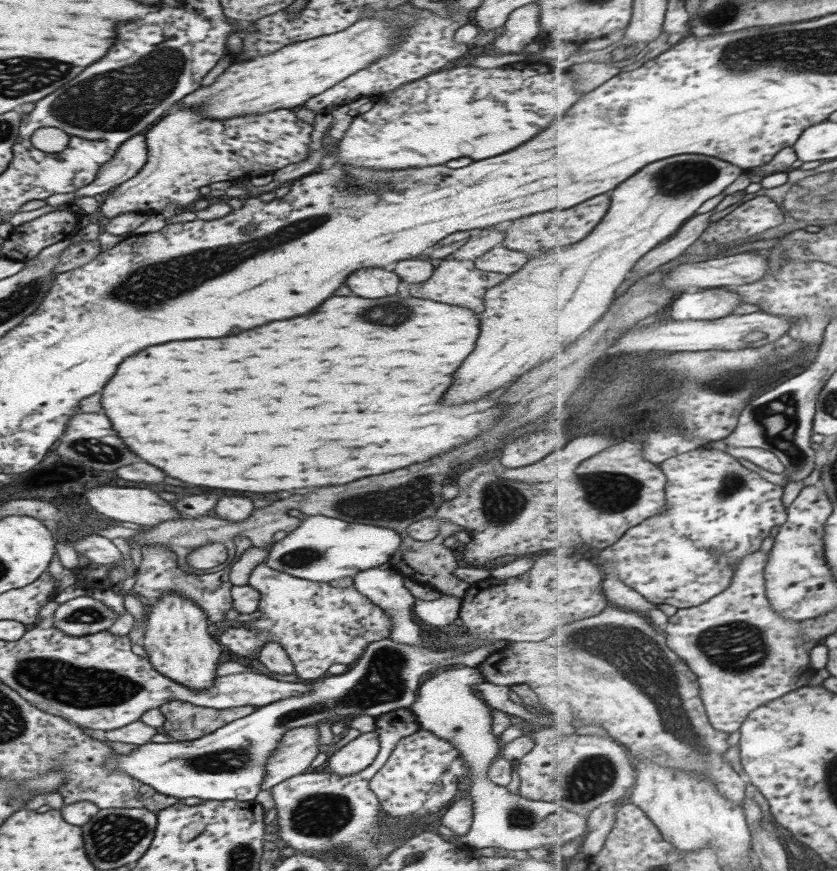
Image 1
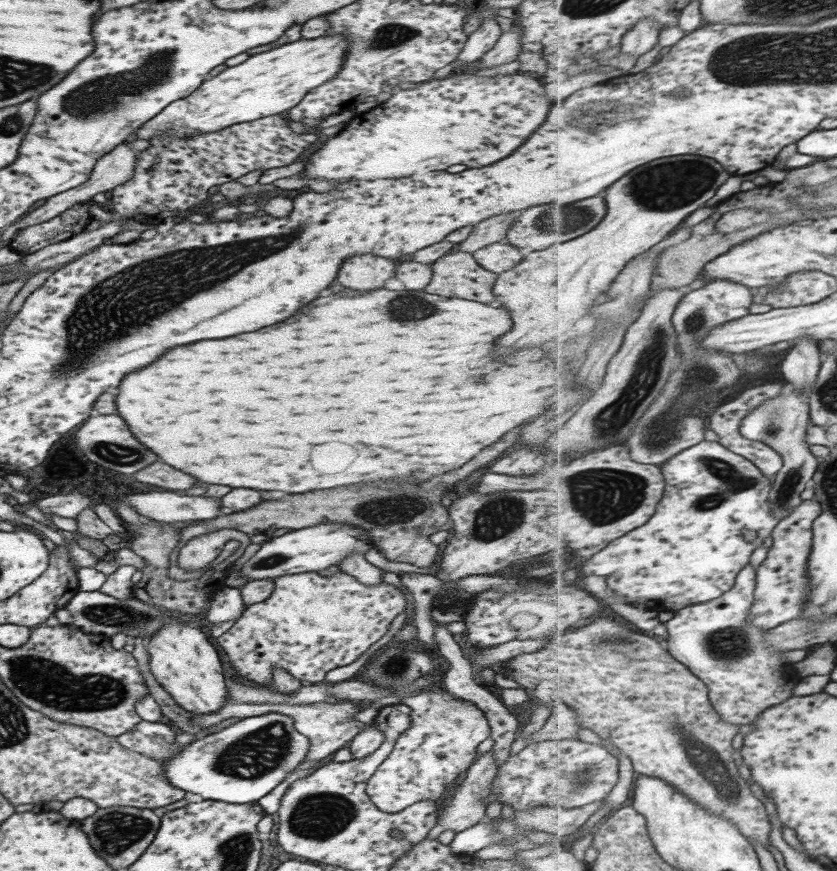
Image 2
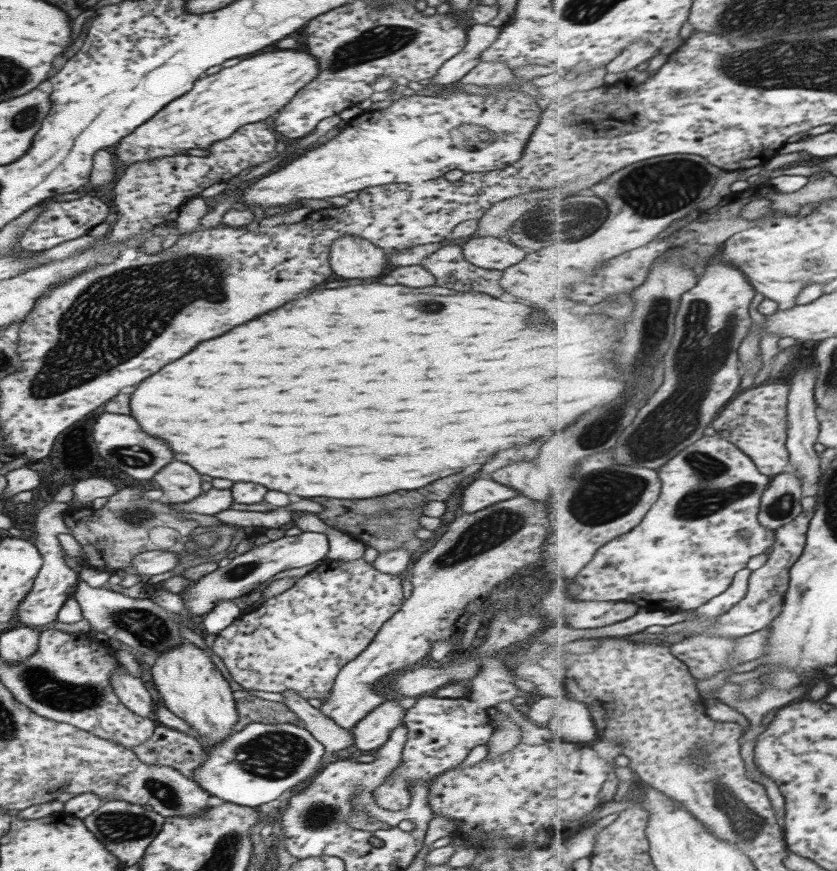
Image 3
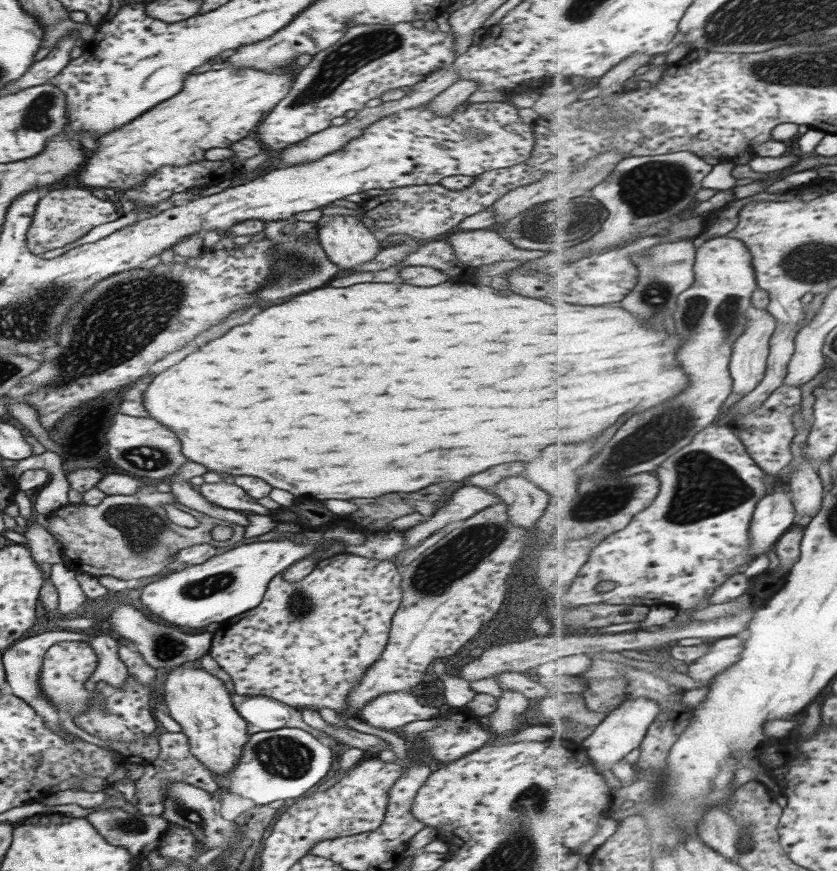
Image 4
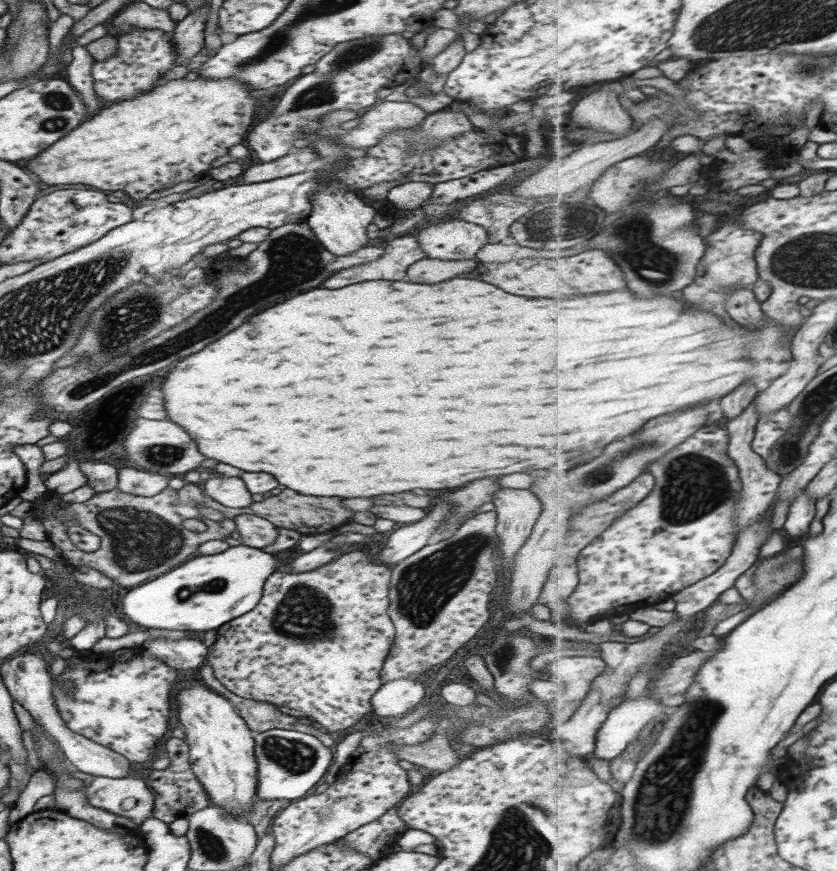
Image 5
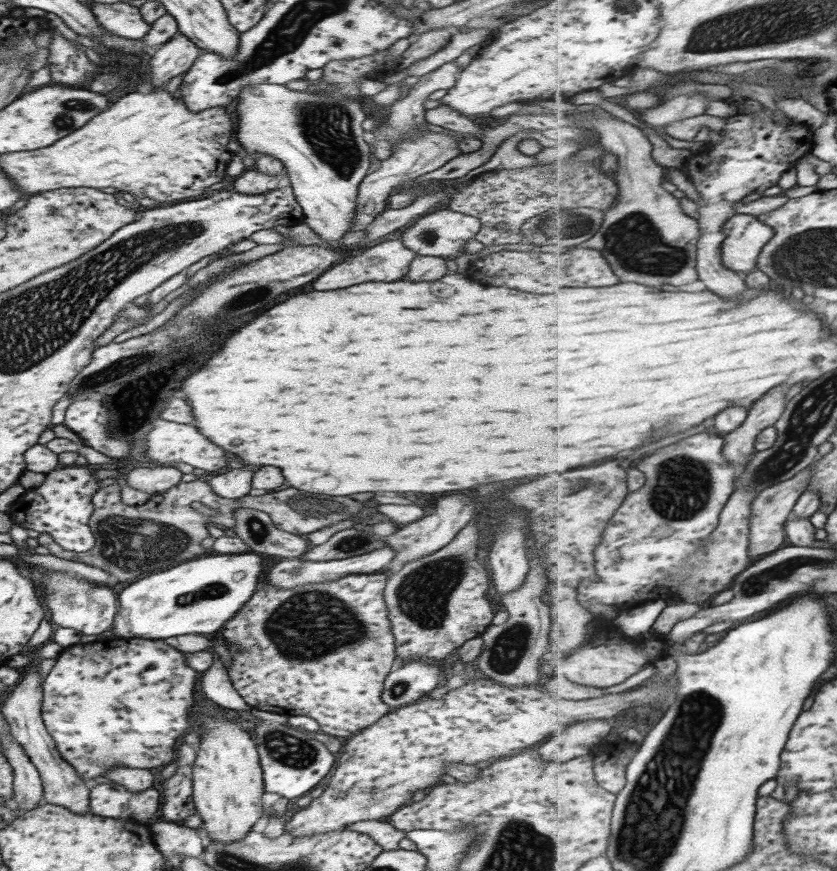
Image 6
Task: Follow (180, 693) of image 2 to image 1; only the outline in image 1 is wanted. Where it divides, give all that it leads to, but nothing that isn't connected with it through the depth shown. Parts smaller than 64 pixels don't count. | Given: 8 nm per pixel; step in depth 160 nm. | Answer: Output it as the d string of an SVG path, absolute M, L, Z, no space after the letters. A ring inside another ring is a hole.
M163 593L154 601L145 602L144 623L142 647L151 666L159 674L194 691L203 691L204 688L207 688L213 682L216 677L216 666L219 664L217 660L219 660L222 648L207 633L208 618L197 603L186 599L179 593Z

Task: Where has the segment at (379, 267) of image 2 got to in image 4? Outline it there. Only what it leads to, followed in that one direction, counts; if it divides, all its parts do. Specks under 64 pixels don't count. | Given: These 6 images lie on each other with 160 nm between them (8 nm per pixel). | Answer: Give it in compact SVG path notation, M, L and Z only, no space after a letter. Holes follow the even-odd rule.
M321 215L315 224L325 256L343 272L369 262L381 249L374 234L355 216Z

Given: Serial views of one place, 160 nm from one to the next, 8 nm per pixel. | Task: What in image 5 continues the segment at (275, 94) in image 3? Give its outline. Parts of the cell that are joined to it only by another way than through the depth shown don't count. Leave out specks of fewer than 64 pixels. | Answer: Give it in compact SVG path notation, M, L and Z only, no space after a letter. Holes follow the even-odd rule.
M198 76L195 80L171 80L163 85L157 84L153 90L137 96L135 100L113 104L95 114L91 120L79 124L45 152L31 158L27 168L45 182L42 186L87 184L106 193L122 190L138 200L146 198L151 192L197 178L209 170L213 160L227 155L230 146L241 143L259 108L259 98L251 96L253 90L249 90L245 83L205 79Z

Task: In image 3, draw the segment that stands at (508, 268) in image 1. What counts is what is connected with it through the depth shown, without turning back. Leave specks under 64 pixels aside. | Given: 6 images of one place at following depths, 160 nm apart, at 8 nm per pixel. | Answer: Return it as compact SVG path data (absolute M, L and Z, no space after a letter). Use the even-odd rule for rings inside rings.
M483 236L469 238L461 245L464 259L477 268L502 271L517 264L526 252L505 238Z

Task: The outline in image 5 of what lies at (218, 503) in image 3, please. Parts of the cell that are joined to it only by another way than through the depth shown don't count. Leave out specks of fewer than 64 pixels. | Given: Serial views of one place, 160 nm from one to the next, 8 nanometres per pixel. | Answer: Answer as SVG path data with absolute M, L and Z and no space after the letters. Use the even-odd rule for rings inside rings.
M216 475L200 485L205 496L227 508L245 508L252 502L251 493L239 478Z

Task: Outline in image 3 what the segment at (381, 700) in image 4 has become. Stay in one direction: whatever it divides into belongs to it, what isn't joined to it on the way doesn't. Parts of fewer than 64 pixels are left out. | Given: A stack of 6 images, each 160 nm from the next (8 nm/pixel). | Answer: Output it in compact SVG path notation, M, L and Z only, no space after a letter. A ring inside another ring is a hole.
M383 701L351 728L352 745L362 751L373 751L380 747L393 728L402 721L405 711L398 702Z

